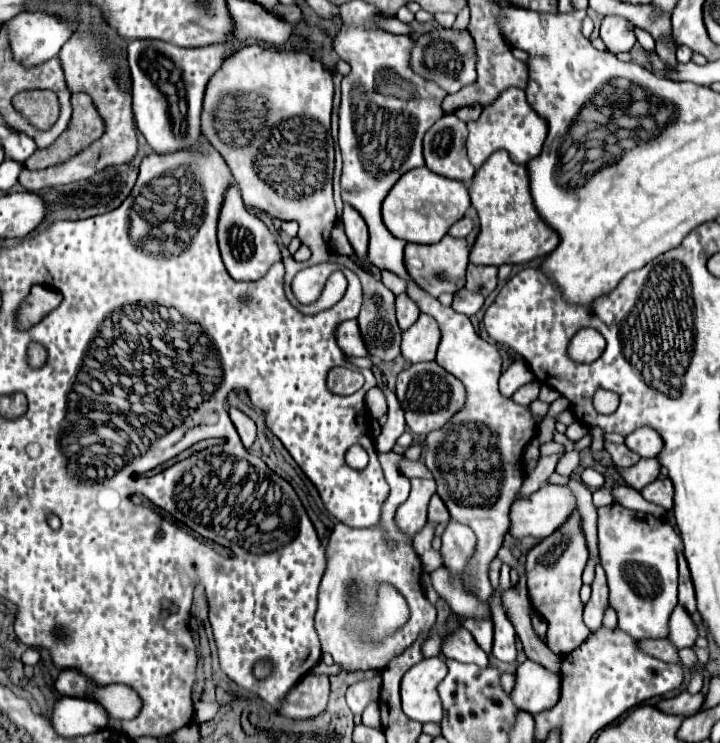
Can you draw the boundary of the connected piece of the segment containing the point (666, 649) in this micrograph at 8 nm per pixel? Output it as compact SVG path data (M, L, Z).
M657 639L657 641L637 641L639 649L647 655L653 655L661 661L667 661L667 663L679 663L679 657L677 657L677 649L665 641L665 639Z

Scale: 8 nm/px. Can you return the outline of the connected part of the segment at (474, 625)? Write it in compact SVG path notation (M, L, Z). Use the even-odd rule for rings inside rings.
M465 617L463 619L463 627L467 631L471 631L471 635L477 641L477 645L489 655L491 649L493 649L493 619L491 617L485 617L485 619Z

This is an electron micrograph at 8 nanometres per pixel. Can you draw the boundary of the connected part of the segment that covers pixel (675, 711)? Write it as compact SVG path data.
M681 691L679 695L671 697L671 699L663 699L659 701L659 709L663 713L671 713L671 715L693 715L697 713L697 709L701 707L703 703L703 693L695 693L695 695L689 695L687 691Z

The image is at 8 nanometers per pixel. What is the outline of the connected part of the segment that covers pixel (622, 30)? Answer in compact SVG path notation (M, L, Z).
M607 15L601 21L601 39L611 53L631 51L637 43L635 25L621 15Z

